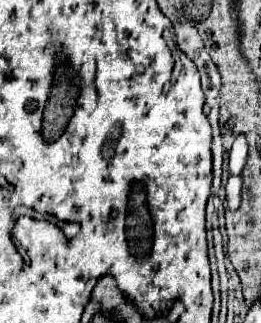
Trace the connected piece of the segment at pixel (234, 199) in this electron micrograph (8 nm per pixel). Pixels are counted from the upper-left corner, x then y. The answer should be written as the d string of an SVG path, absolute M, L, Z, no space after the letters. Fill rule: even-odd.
M229 176L229 180L227 180L227 208L231 208L231 210L239 208L241 188L243 188L241 176Z

